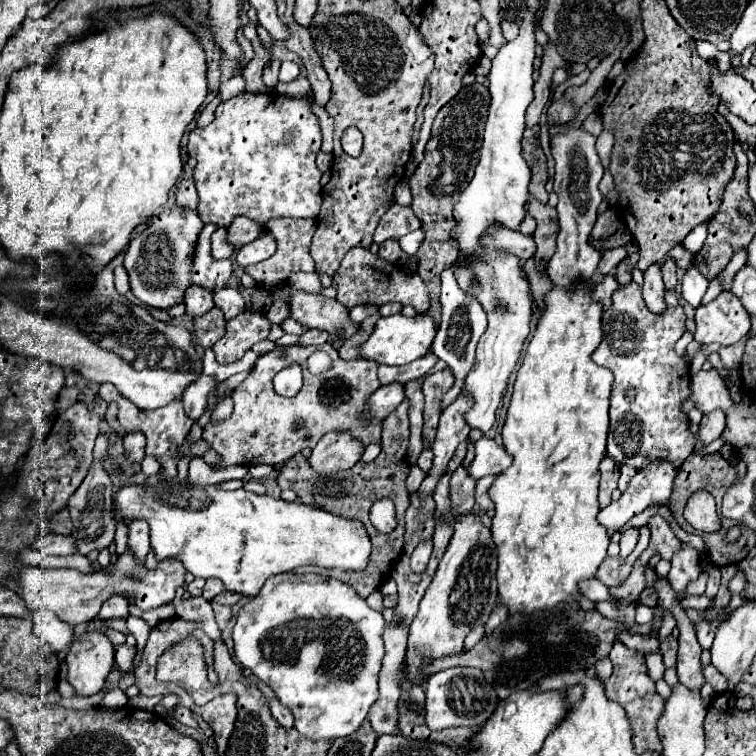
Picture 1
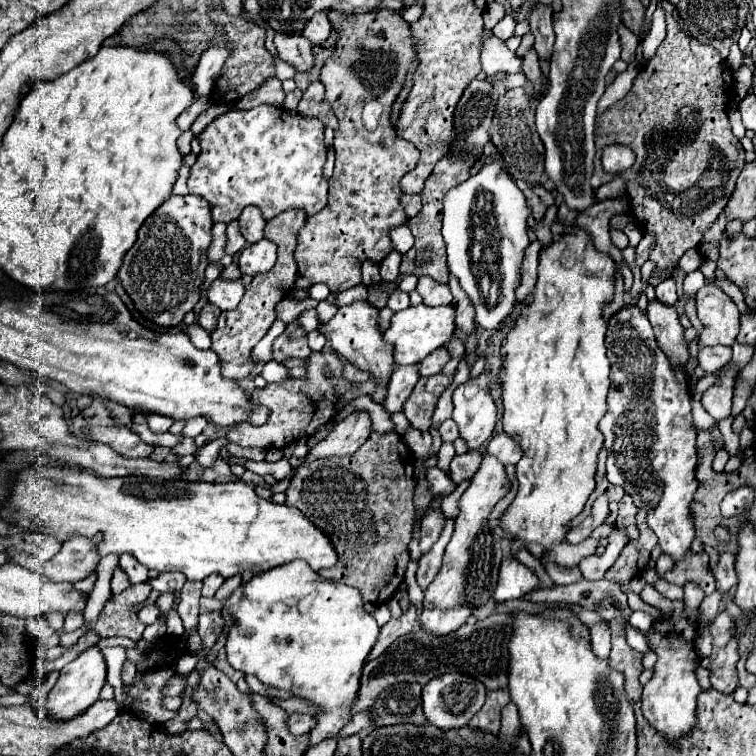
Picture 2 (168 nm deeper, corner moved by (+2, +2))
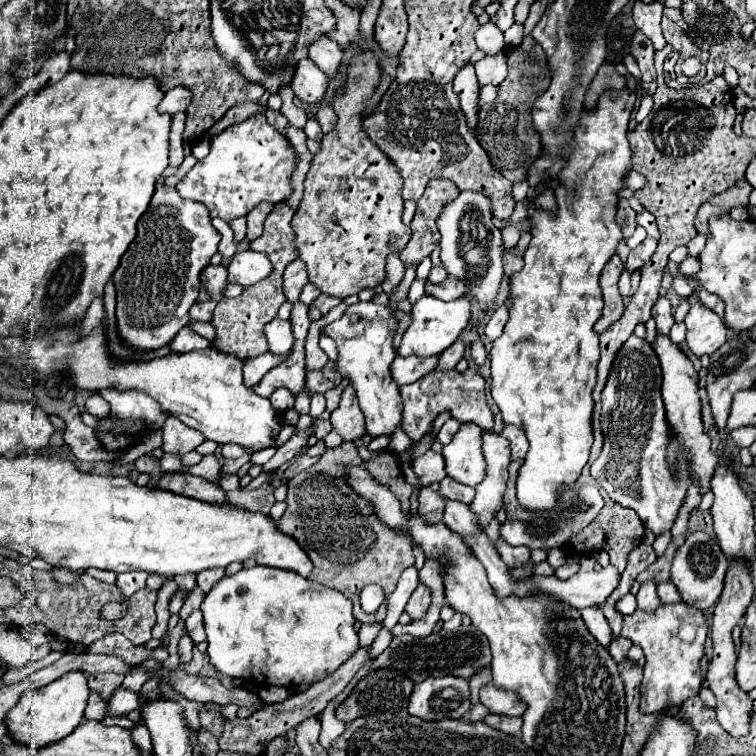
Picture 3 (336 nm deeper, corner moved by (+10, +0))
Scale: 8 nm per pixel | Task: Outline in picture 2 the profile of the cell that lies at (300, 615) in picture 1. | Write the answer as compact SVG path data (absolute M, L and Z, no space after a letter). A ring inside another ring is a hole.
M291 561L253 577L241 591L225 601L225 613L235 621L225 643L229 665L245 675L255 675L265 685L285 689L293 697L319 709L319 713L313 715L315 727L309 745L317 745L329 735L339 733L353 719L353 705L361 687L361 671L381 633L375 617L363 609L361 593L355 587L327 581L303 561Z

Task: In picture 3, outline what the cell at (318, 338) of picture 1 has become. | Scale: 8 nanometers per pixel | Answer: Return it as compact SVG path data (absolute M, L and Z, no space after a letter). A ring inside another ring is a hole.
M341 303L341 305L333 307L327 315L323 315L319 321L311 323L311 329L309 329L309 335L307 335L307 343L305 343L305 367L309 371L323 371L323 367L327 365L329 359L319 347L319 335L321 335L321 329L325 325L329 325L331 321L337 321L341 317L341 313L345 313L345 309L347 309L347 305Z

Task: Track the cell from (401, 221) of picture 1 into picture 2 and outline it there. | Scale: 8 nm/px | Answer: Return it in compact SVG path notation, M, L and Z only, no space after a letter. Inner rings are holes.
M401 223L401 225L393 227L393 229L389 229L389 237L391 237L393 247L401 255L407 253L413 247L413 235L411 235L411 229L409 229L409 223Z

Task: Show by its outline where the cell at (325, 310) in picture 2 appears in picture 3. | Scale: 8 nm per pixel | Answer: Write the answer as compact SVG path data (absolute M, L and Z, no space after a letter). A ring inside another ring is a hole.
M324 330L321 331L319 346L327 354L328 358L333 361L333 363L337 363L338 353L336 344L330 337L325 335Z

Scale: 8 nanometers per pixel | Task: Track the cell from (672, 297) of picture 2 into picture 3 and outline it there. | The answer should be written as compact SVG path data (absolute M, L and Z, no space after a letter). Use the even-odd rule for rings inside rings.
M661 297L655 307L653 307L653 319L657 321L657 333L659 335L669 335L671 327L673 327L673 313L671 313L671 303L669 299Z

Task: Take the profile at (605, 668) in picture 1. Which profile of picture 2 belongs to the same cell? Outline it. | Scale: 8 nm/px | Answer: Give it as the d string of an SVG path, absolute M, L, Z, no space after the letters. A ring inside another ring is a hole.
M593 625L591 627L591 647L593 653L599 659L607 659L609 657L609 649L611 649L611 633L607 625Z

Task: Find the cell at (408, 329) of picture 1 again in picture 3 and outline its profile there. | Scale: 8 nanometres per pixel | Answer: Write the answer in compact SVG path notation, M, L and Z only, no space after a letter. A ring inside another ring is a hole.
M423 295L413 305L411 319L413 319L413 323L403 335L403 341L401 341L401 347L399 347L399 355L403 355L403 357L409 357L409 355L419 355L419 357L439 355L447 347L451 347L451 343L457 341L461 331L469 325L469 319L471 319L469 299L467 297L459 297L459 299L447 303L447 301L441 301L441 299L433 297L433 295Z

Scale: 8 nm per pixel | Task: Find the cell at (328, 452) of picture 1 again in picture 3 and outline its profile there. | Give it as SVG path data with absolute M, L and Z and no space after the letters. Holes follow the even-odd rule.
M351 385L345 387L339 407L331 413L331 423L333 423L333 429L345 441L355 441L365 435L365 415L361 413L355 389Z

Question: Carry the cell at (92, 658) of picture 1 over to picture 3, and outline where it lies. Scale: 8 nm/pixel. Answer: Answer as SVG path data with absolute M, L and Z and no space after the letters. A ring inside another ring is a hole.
M79 671L67 673L61 679L41 687L41 689L31 689L23 693L19 703L7 711L5 715L5 725L7 733L11 735L13 741L39 751L47 745L53 745L67 737L73 727L77 727L83 719L83 711L87 707L87 697L89 697L89 687L87 687L87 677Z

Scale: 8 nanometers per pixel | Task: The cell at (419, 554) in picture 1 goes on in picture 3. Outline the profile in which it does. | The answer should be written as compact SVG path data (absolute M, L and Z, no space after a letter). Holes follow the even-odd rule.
M423 487L419 491L419 511L421 515L429 515L429 519L433 521L441 521L445 503L437 491L433 491L431 487Z

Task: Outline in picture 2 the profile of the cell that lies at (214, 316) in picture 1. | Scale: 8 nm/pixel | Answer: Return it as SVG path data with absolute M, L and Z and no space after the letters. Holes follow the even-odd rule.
M205 303L205 305L203 305L203 309L199 311L197 321L199 321L199 325L201 325L205 331L209 331L209 333L211 333L211 331L217 327L217 319L219 319L219 315L221 315L221 311L219 311L215 305Z

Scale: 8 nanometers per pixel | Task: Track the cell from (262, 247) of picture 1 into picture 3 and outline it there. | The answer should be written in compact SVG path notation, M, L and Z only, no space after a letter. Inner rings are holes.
M243 251L243 253L235 253L235 257L231 259L229 267L227 267L227 281L229 283L237 283L243 287L255 285L257 281L265 279L271 271L271 263L265 255L257 253L257 251Z

